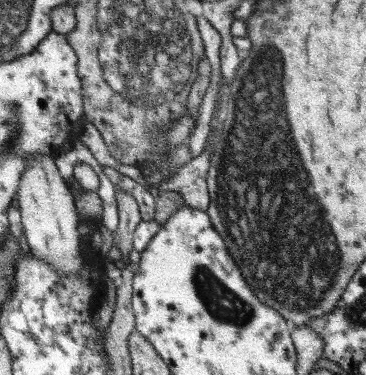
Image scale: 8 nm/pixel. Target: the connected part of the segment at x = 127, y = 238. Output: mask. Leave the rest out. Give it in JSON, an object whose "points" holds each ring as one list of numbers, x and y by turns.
{"points":[[117,189,116,199,119,205,119,227,115,233,115,244,122,254,121,260,130,263,130,253,135,249,134,235,142,222,140,207,132,195,121,189]]}

